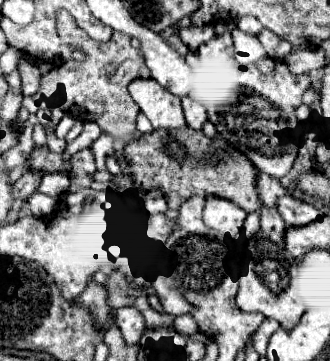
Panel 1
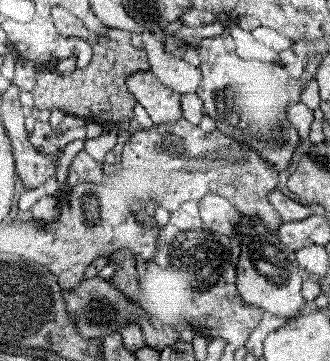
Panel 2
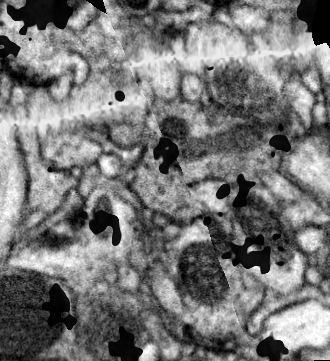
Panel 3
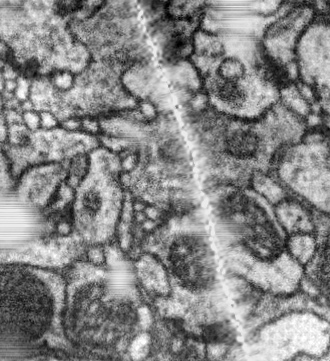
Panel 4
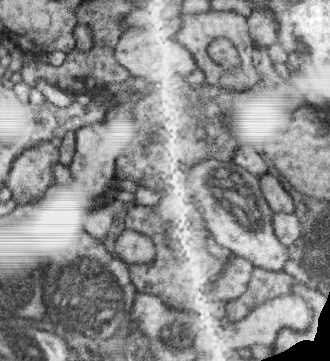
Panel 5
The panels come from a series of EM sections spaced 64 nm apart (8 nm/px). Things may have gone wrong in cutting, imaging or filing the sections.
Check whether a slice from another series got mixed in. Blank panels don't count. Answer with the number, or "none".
none

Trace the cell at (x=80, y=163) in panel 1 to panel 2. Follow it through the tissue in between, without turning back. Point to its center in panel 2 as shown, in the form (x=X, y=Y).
(x=83, y=169)

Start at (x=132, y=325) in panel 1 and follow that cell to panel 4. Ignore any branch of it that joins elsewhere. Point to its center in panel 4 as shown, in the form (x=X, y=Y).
(x=140, y=348)

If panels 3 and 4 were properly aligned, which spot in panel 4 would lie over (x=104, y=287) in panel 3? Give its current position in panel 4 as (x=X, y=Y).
(x=93, y=279)

